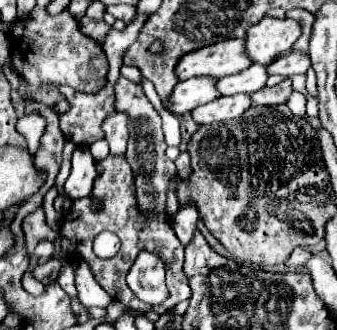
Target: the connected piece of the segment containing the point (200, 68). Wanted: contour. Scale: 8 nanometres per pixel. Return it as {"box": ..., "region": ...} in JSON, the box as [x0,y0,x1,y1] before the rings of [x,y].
{"box":[177,39,251,81],"region":[[[227,39],[181,57],[181,61],[177,63],[177,77],[179,81],[197,75],[225,77],[235,75],[249,65],[251,59],[247,59],[247,47],[243,47],[243,39]]]}

